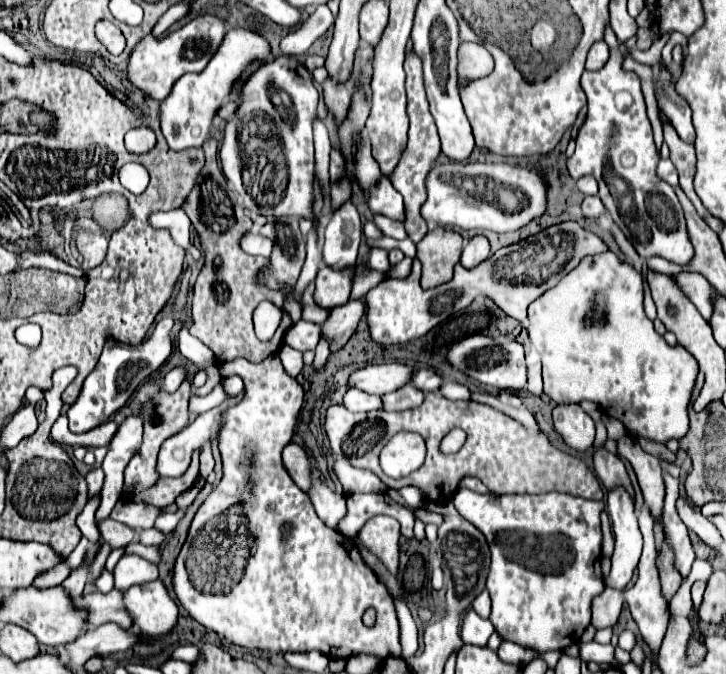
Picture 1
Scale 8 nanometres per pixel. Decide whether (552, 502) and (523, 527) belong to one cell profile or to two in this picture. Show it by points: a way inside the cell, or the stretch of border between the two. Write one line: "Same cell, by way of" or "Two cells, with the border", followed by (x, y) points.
Same cell, by way of (537, 517)

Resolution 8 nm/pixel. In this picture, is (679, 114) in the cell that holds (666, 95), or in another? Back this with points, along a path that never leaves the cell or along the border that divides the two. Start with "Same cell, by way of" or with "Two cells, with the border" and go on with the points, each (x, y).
Same cell, by way of (669, 105)

